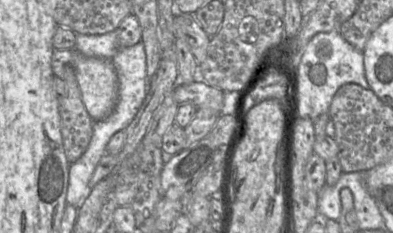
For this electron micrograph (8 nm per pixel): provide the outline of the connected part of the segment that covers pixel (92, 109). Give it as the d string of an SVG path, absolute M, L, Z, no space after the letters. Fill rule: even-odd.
M74 53L74 70L83 104L93 121L108 117L117 102L118 81L113 65L104 59Z

